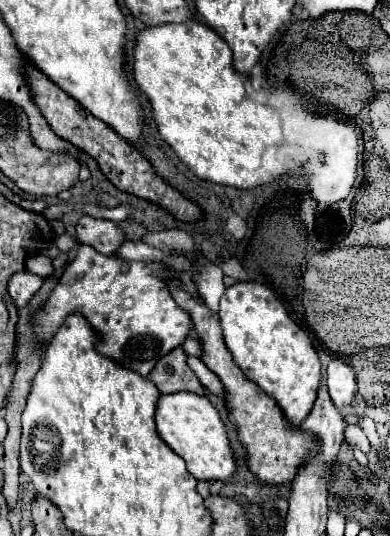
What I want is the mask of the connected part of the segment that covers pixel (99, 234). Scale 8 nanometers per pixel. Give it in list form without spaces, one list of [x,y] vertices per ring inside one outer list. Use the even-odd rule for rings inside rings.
[[[83,215],[75,225],[77,241],[93,247],[101,255],[113,255],[123,243],[123,231],[117,223]]]

